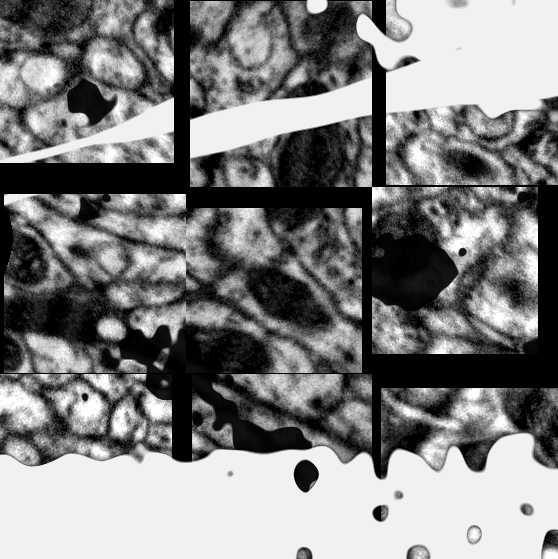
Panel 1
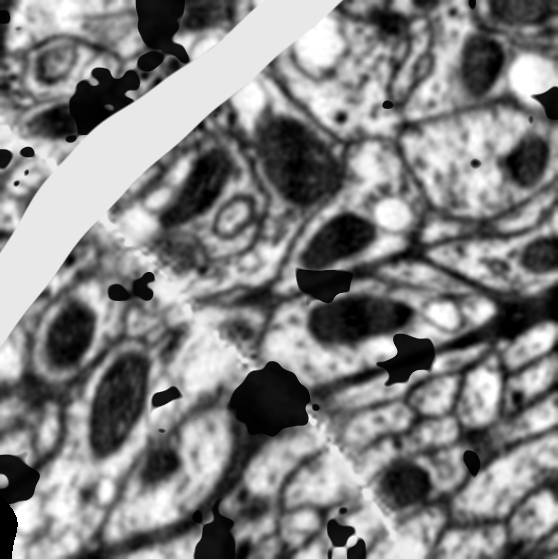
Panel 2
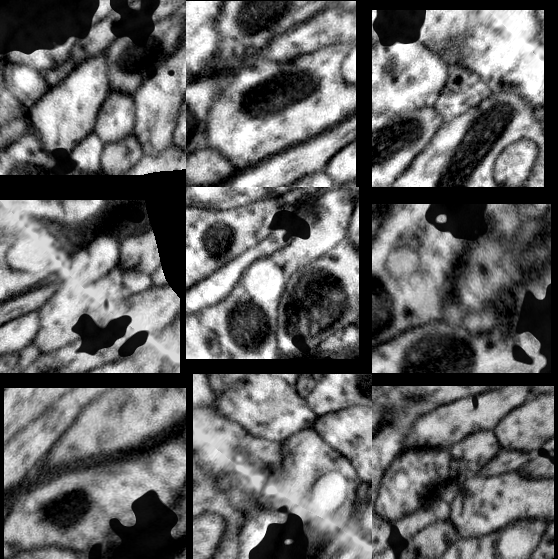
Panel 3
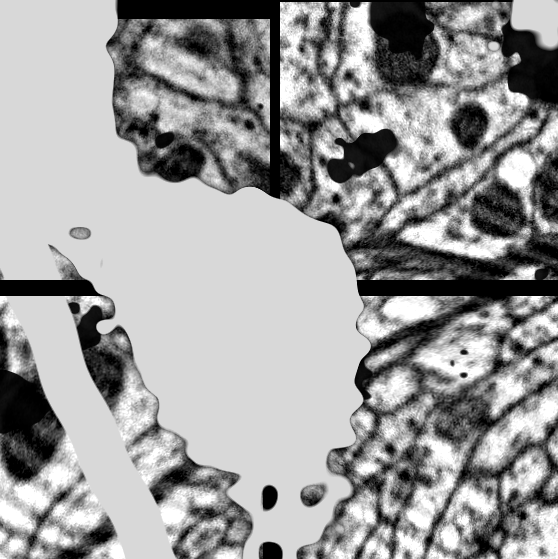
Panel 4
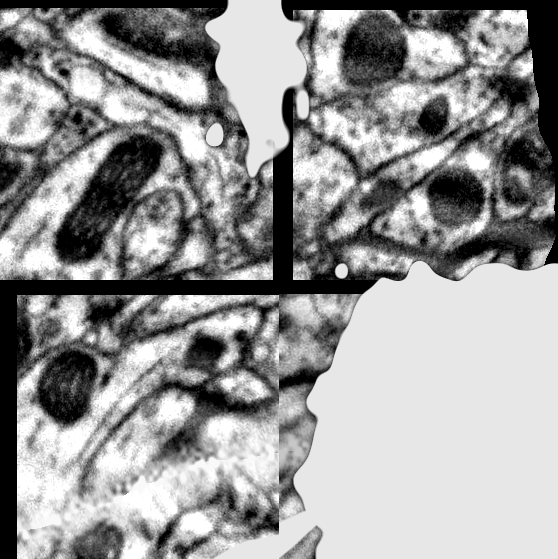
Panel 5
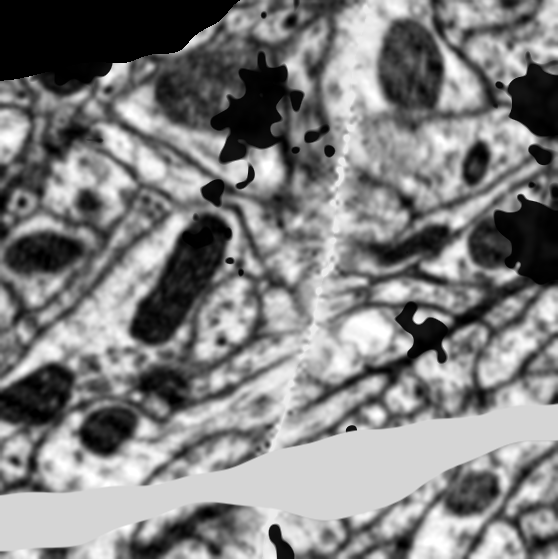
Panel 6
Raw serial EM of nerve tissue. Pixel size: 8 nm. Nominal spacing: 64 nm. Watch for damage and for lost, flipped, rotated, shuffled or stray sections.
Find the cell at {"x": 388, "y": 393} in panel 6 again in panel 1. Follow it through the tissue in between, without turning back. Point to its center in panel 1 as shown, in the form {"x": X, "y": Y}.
{"x": 160, "y": 406}

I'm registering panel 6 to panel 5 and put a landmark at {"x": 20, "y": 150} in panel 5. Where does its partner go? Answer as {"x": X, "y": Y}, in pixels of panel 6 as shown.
{"x": 93, "y": 225}

